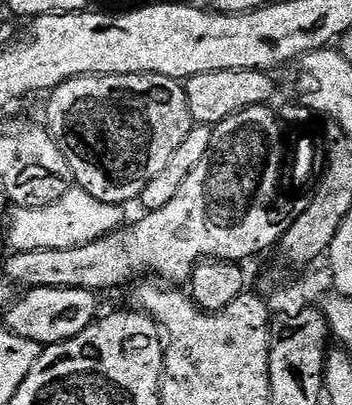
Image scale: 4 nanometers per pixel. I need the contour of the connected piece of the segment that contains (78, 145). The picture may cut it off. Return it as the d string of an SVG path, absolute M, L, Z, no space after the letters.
M79 75L56 87L46 99L45 126L69 161L74 186L106 203L134 204L193 126L184 84L164 75Z

